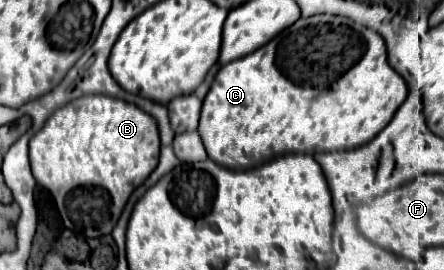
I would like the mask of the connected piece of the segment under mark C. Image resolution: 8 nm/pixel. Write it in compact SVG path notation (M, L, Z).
M344 16L300 18L256 52L224 64L202 106L200 136L208 158L232 170L260 166L284 152L350 150L370 142L406 100L406 80L388 64L384 38Z

